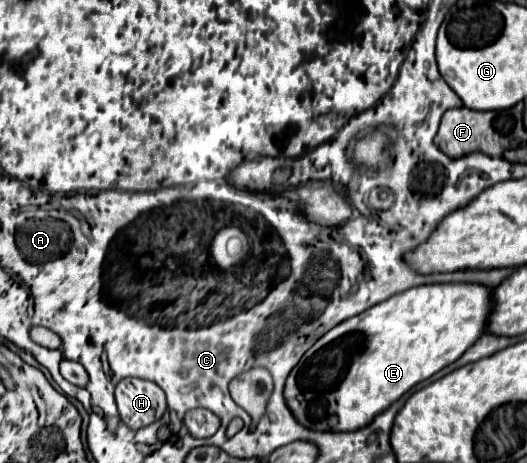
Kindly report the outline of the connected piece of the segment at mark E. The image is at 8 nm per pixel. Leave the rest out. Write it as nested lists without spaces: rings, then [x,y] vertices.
[[[430,283],[392,295],[390,299],[370,307],[368,311],[338,323],[302,355],[284,387],[288,407],[292,407],[294,415],[300,419],[300,423],[304,423],[304,427],[320,431],[324,429],[326,413],[338,413],[338,423],[330,429],[360,429],[368,425],[380,411],[386,411],[414,385],[426,381],[446,365],[460,359],[486,333],[492,307],[494,287],[488,287],[484,283]]]

